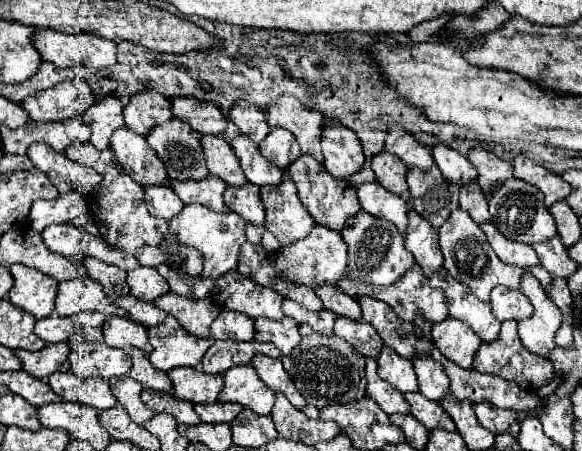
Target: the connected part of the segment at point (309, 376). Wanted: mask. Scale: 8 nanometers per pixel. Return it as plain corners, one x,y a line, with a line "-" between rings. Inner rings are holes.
308,324
300,326
300,334
302,342
288,356
282,356
282,364
308,404
324,408
330,404
360,400
366,396
366,378
364,378
366,358
362,354
358,354
342,338
318,334

